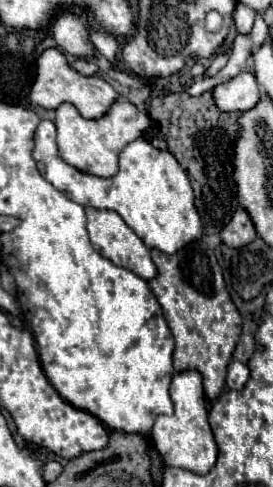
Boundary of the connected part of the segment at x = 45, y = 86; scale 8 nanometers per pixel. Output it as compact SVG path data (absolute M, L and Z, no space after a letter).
M47 49L37 59L37 73L35 73L35 83L29 89L29 99L43 109L57 109L61 103L71 103L85 119L99 119L119 99L119 93L105 79L97 75L83 77L75 73L75 69L69 67L65 55L59 49Z

